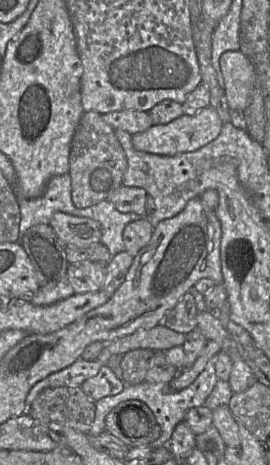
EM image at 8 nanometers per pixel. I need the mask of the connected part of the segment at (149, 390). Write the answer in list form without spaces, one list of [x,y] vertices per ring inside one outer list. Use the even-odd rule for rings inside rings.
[[[213,356],[193,383],[180,391],[174,391],[171,389],[170,385],[164,383],[142,382],[137,385],[126,385],[121,393],[114,396],[107,396],[96,401],[96,416],[90,428],[89,436],[98,436],[107,432],[105,425],[106,417],[117,405],[128,400],[139,400],[144,402],[152,410],[161,427],[161,435],[153,444],[163,444],[166,446],[169,444],[177,424],[185,420],[187,411],[193,407],[203,406],[206,399],[213,391],[217,381],[215,357]]]

